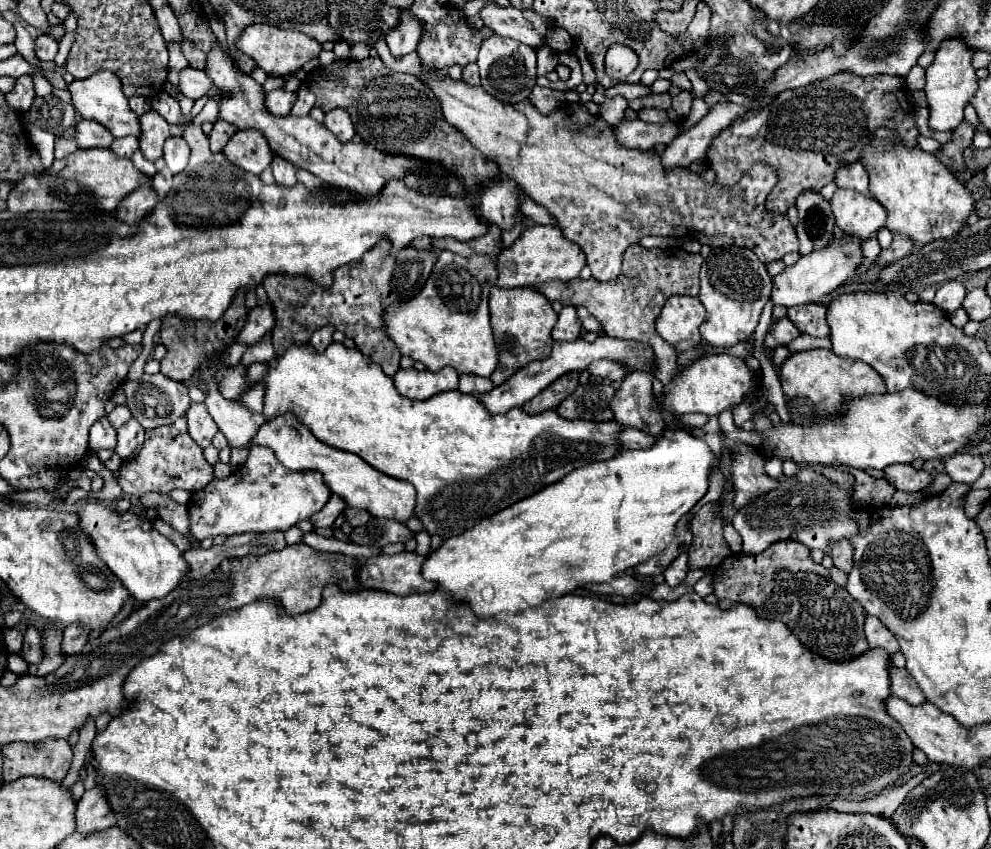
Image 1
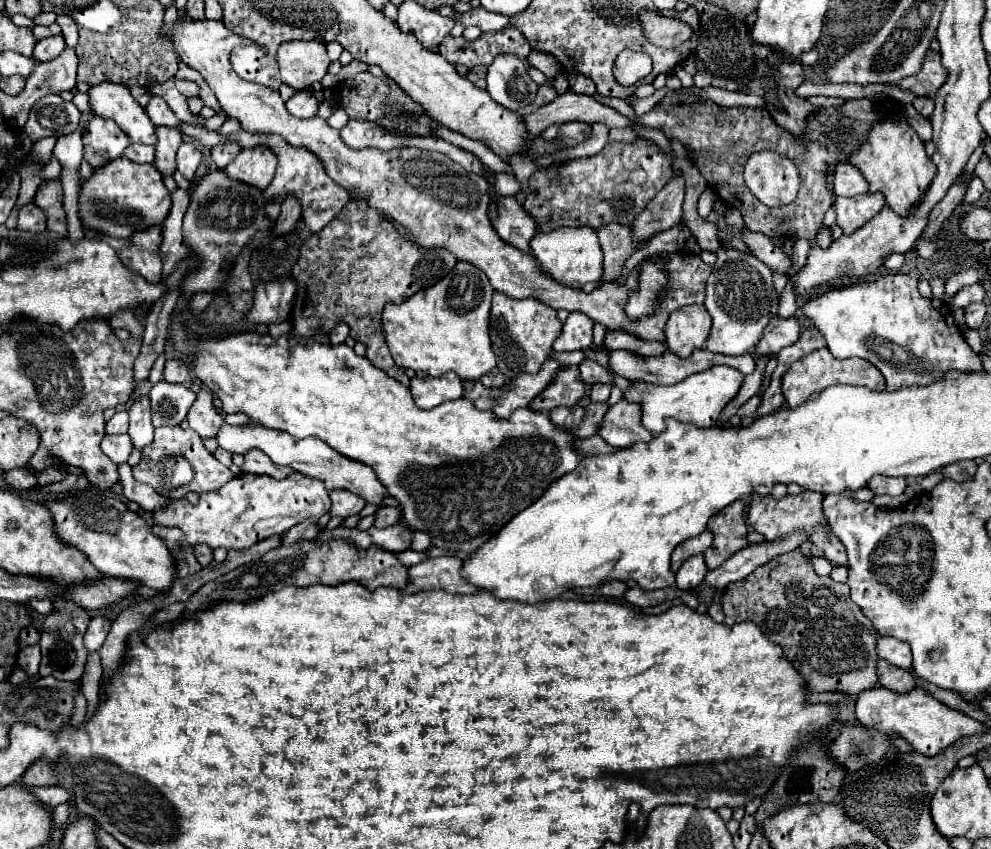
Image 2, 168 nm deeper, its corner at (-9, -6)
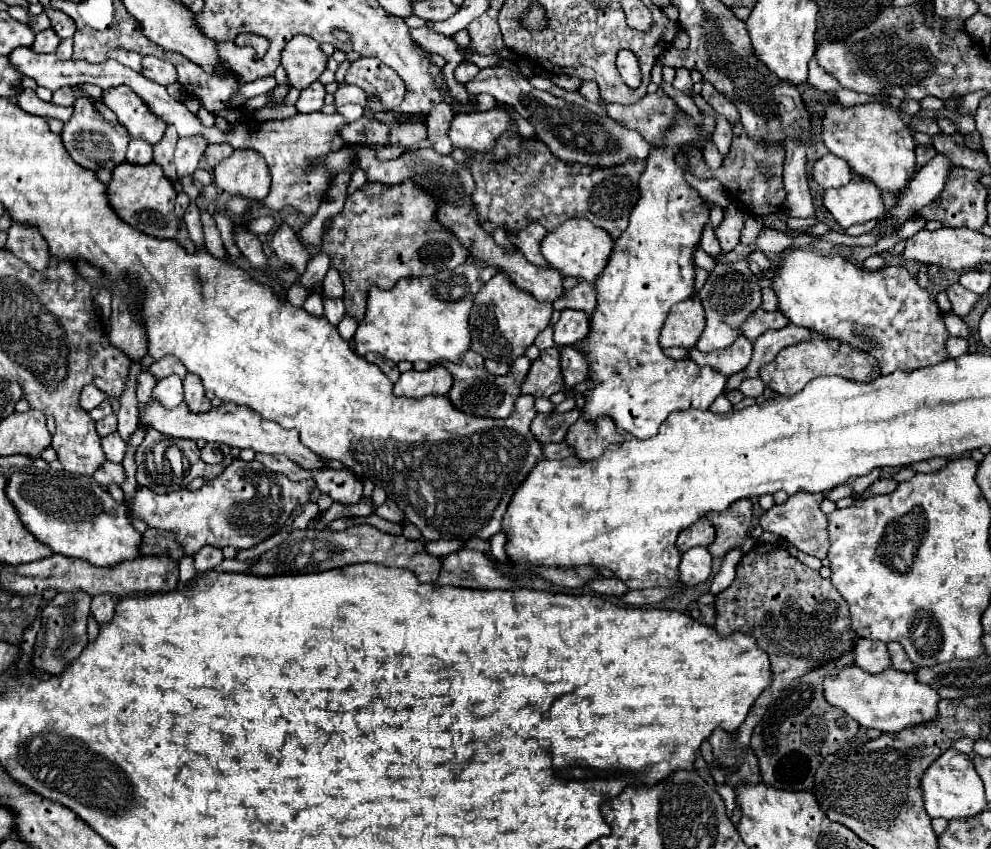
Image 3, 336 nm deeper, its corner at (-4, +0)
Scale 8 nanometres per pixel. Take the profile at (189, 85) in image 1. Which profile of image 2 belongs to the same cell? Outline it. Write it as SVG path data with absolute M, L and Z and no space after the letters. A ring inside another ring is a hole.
M176 79L174 85L176 85L176 89L178 89L184 97L198 97L198 95L200 95L200 87L198 87L194 81L188 81L188 79Z

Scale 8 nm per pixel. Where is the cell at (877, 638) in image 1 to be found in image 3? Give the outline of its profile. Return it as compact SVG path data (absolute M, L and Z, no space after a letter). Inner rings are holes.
M887 643L887 649L889 649L891 659L893 659L893 669L897 669L897 671L915 671L915 665L909 661L907 653L903 651L903 647L899 643Z

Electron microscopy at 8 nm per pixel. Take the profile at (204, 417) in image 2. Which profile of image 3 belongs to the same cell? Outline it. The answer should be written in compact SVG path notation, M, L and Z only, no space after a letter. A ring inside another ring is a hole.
M187 373L187 377L183 379L183 387L185 387L185 403L189 407L189 411L195 413L207 413L211 411L211 401L205 397L205 389L203 383L197 375Z

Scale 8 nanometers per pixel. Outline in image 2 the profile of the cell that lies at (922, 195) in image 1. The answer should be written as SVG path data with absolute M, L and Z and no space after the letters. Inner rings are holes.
M904 117L876 121L866 133L866 143L862 143L852 155L846 159L850 165L858 167L872 193L884 193L888 207L896 213L908 213L910 205L916 205L924 195L924 189L932 183L936 175L936 165L924 151L924 141L918 133L908 125Z

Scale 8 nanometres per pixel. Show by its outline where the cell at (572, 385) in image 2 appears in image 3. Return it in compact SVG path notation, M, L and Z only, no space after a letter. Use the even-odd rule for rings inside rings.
M551 347L541 351L541 357L537 361L533 361L529 375L525 377L521 391L525 395L533 395L537 397L551 397L559 391L565 389L563 383L563 375L559 369L559 349Z

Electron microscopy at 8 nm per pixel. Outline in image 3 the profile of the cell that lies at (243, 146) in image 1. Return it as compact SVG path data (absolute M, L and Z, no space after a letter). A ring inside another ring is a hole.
M235 149L231 157L213 167L215 185L229 195L263 199L269 193L271 173L265 159L251 149Z

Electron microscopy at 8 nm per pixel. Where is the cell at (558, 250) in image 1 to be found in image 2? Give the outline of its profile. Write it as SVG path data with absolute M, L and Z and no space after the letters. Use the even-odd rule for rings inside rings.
M560 227L550 233L536 233L532 239L532 255L538 259L542 271L564 285L582 287L584 283L598 283L604 273L602 247L598 233L592 227Z

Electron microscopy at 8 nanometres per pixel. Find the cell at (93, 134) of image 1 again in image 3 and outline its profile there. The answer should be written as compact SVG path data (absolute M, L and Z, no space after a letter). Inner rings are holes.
M87 97L77 99L73 107L75 107L75 113L73 113L71 121L63 127L63 133L61 133L63 145L69 151L71 159L75 163L79 163L81 167L91 169L91 171L95 171L95 169L111 169L111 167L123 163L125 161L127 143L131 139L129 133L127 133L127 129L121 123L109 123L109 121L105 121L95 111L95 107L91 105L91 101Z

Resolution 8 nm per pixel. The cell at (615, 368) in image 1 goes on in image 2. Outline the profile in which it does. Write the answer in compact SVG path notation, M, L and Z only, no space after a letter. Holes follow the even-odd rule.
M584 359L580 363L580 377L588 385L592 385L592 383L612 383L610 373L592 359Z

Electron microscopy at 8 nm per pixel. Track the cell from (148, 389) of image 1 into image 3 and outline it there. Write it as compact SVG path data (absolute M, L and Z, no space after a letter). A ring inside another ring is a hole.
M177 375L159 379L153 389L153 399L163 403L163 407L177 407L183 401L183 383Z

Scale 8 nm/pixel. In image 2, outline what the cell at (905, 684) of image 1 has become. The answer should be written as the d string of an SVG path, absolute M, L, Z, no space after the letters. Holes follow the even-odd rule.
M880 659L876 663L876 673L878 673L878 685L888 687L896 693L908 693L908 689L914 689L914 677L910 671L896 669L896 665Z

